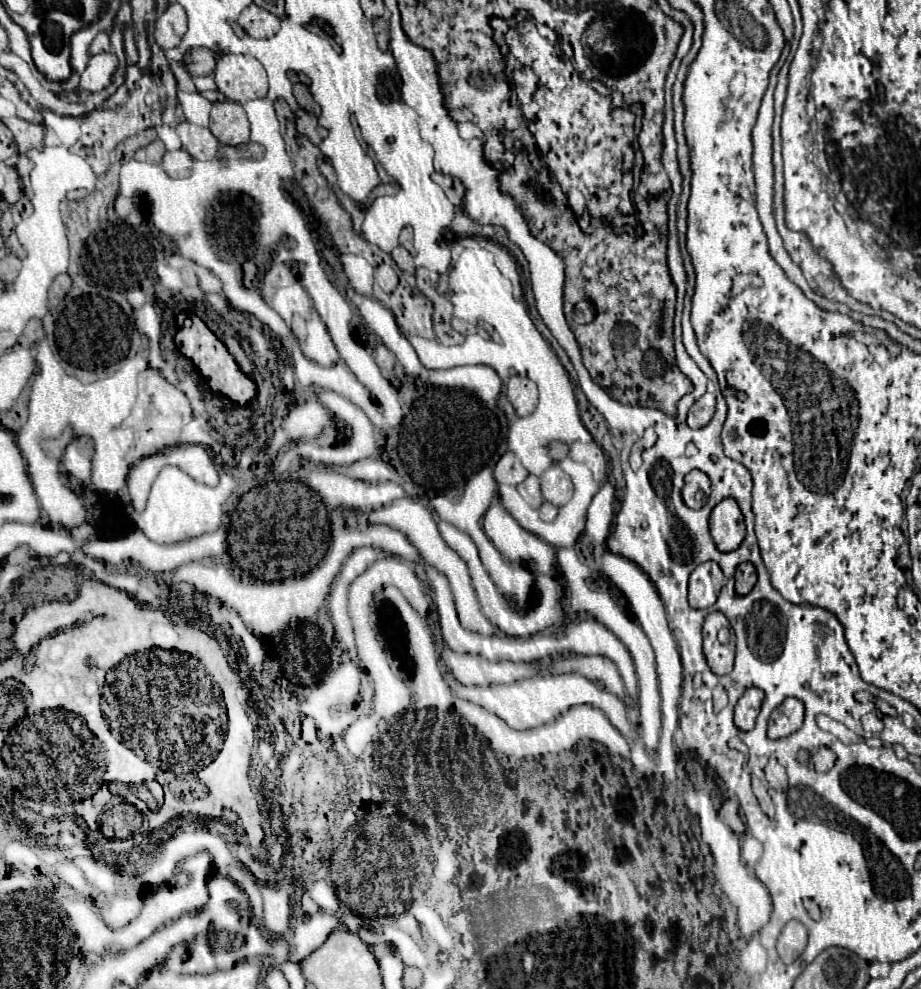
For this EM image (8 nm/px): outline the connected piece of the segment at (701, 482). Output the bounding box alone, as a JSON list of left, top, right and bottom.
[683,471,711,509]

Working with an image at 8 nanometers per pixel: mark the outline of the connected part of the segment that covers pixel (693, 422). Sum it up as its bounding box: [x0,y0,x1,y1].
[687,391,715,429]

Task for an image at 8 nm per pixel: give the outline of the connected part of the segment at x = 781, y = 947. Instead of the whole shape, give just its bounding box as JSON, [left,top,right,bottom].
[777,921,807,965]

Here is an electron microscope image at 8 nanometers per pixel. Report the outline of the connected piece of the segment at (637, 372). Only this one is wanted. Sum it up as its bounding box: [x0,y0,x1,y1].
[563,161,693,415]

